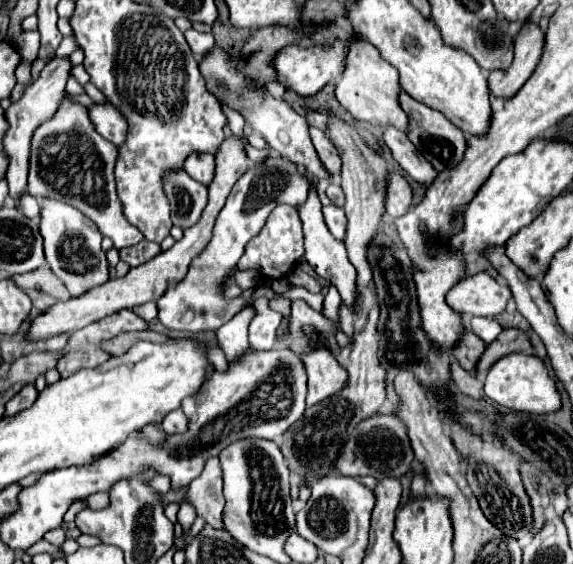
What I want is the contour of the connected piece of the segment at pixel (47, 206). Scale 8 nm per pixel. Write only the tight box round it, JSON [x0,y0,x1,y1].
[39,200,109,296]

